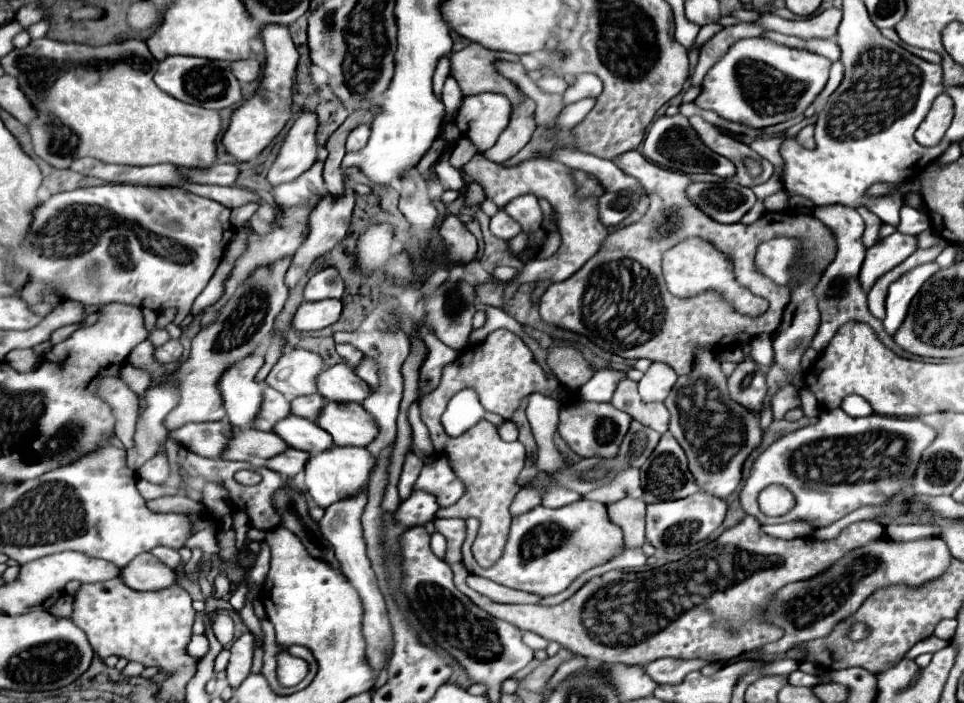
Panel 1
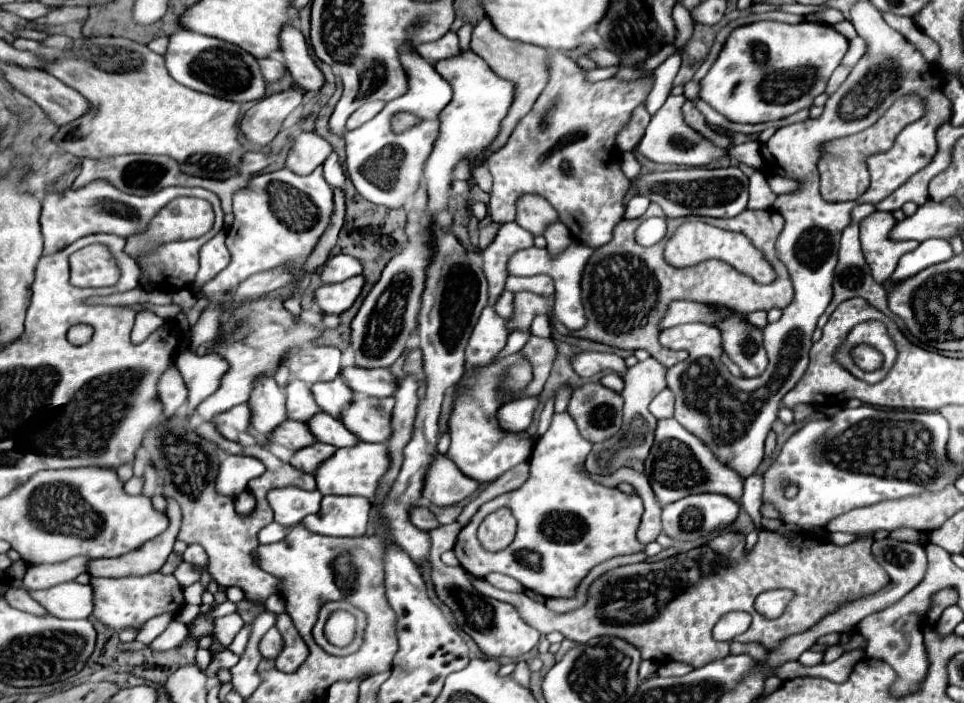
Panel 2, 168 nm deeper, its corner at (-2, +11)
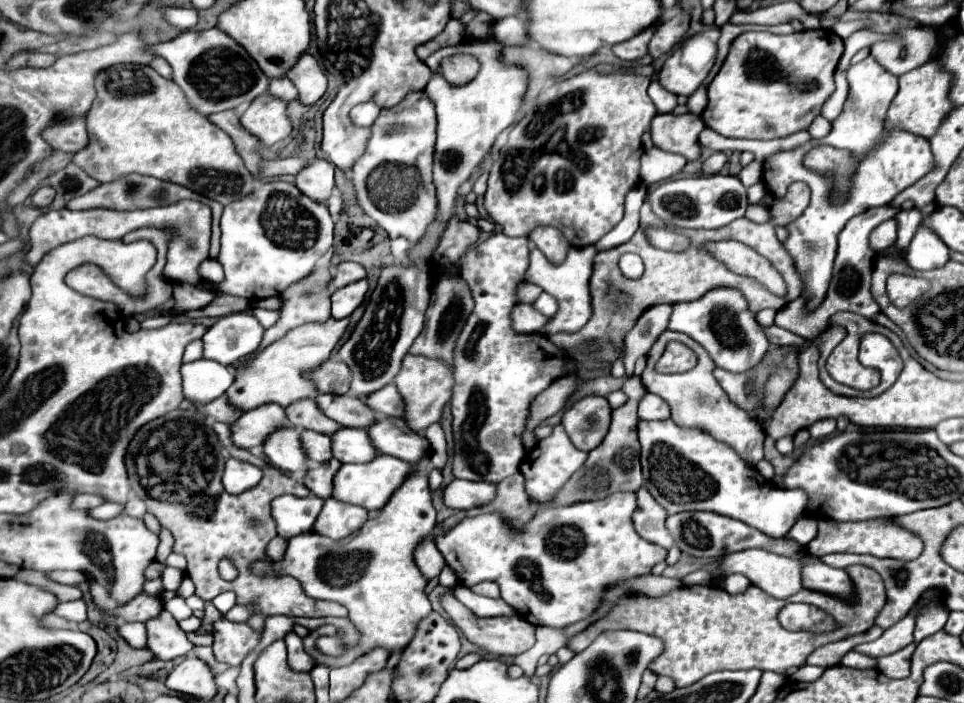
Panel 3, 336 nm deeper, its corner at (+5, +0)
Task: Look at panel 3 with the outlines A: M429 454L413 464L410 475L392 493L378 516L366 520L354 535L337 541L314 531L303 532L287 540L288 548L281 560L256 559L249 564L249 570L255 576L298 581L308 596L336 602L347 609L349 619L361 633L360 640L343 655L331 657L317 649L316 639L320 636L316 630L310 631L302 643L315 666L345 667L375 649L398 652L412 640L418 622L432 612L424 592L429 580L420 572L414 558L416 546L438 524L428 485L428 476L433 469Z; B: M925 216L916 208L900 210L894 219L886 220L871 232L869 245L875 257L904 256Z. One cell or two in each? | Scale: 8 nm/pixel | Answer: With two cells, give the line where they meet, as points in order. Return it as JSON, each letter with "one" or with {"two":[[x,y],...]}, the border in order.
{"A":"one","B":{"two":[[894,219],[896,222],[895,244],[904,249]]}}

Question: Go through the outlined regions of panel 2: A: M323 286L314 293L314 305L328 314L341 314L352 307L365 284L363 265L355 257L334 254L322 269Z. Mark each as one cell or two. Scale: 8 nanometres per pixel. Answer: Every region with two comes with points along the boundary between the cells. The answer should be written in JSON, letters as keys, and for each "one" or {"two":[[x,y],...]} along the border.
{"A":{"two":[[361,274],[350,276],[341,282],[323,284]]}}

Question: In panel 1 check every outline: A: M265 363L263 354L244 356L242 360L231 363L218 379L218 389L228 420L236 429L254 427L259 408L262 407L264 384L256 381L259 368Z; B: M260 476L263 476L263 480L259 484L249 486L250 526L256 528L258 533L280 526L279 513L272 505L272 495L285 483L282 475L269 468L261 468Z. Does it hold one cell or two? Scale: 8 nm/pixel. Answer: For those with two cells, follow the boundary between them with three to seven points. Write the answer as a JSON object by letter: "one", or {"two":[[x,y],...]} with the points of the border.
{"A":"one","B":"one"}

